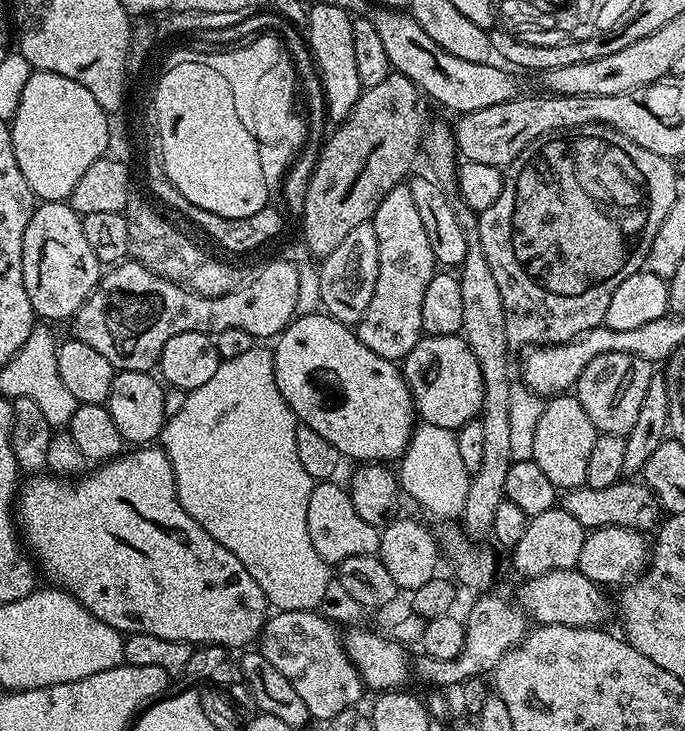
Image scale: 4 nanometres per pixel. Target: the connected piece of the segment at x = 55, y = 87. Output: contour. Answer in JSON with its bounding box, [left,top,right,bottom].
[10,71,109,202]

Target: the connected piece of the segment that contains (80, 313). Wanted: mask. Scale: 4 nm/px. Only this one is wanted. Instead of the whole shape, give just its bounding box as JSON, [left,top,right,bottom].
[70,260,300,372]

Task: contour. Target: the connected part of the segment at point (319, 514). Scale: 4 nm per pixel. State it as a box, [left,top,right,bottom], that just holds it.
[306,480,381,566]

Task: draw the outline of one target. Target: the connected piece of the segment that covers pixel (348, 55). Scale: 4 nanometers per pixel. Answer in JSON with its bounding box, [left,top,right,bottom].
[308,2,362,122]

